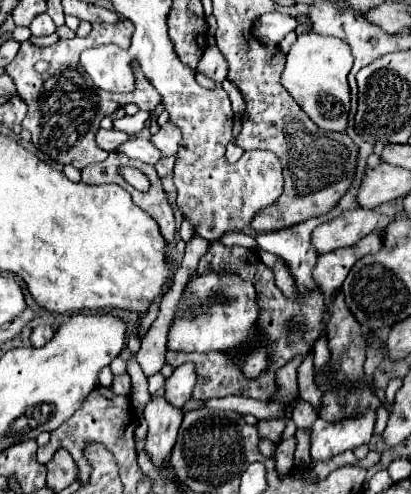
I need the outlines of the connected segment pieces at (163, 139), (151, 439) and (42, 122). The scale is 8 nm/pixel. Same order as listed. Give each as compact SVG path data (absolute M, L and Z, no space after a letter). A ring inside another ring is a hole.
M167 121L165 125L161 125L159 133L155 133L151 137L151 143L155 147L159 147L159 151L163 153L163 157L167 157L167 155L175 155L177 153L179 145L181 145L181 139L183 139L181 137L181 129Z
M153 397L147 403L143 417L149 425L145 451L151 455L155 465L161 465L161 461L171 455L183 419L183 411L173 407L165 397Z
M119 19L117 23L95 23L93 31L87 37L73 37L73 39L59 39L55 45L49 47L37 47L31 41L23 41L17 57L5 67L5 73L15 81L17 93L27 103L29 111L23 119L23 129L31 133L33 145L47 153L53 161L59 161L63 165L73 165L77 169L83 169L91 163L101 163L107 159L107 151L99 149L97 143L93 143L93 135L99 131L99 123L103 117L109 117L117 109L127 105L127 99L135 103L141 111L153 111L157 103L161 103L159 91L151 85L151 81L145 77L139 64L132 64L136 88L133 95L111 95L107 91L101 91L99 87L93 87L87 73L79 67L79 55L81 51L89 47L97 47L103 43L115 43L119 47L127 47L131 41L135 25L127 19ZM45 59L49 61L49 69L45 73L35 73L33 65Z

